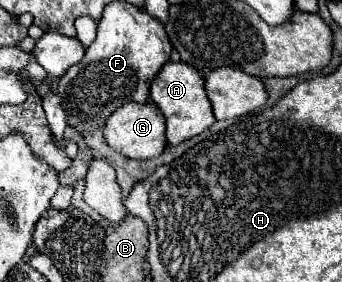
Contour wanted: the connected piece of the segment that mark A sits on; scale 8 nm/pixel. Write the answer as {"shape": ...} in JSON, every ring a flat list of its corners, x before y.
{"shape":[[165,63,157,77,151,83,149,101,159,107,159,111,165,117,165,137,169,145,179,145,205,129,209,129,215,123,215,117,211,113,211,103,203,89,203,75,195,67,189,67,187,63]]}

